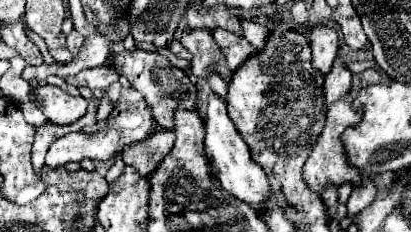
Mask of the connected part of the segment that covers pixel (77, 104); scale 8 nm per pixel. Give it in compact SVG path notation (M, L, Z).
M39 85L33 89L31 103L57 125L75 123L87 111L87 101L81 95L69 95L57 85Z

